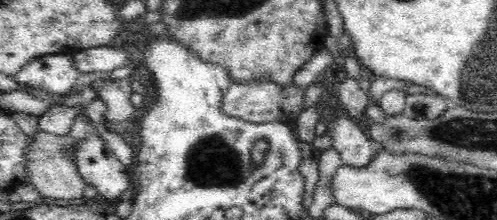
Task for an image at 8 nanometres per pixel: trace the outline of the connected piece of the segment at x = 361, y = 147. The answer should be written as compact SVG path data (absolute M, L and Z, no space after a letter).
M340 110L340 115L329 120L327 133L333 140L333 148L340 155L343 164L352 168L364 168L376 156L379 144L372 141L358 123Z

